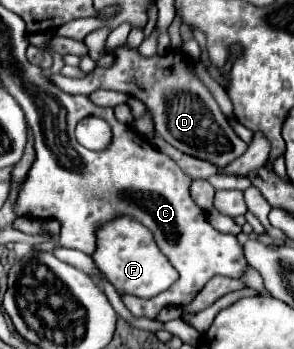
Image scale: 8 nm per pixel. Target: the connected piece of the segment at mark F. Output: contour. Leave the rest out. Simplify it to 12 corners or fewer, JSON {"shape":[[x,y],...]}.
{"shape":[[131,217],[99,229],[93,261],[117,293],[155,297],[179,277]]}

